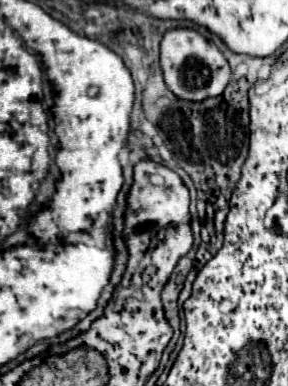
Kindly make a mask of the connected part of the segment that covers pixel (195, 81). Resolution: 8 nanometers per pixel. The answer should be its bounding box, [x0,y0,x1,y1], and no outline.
[161,28,231,102]

